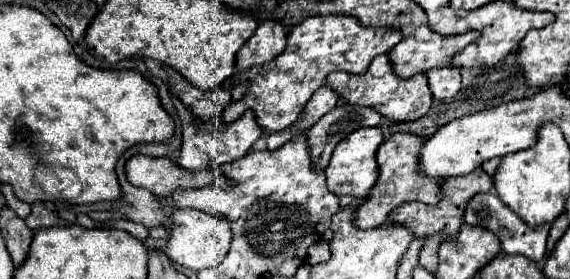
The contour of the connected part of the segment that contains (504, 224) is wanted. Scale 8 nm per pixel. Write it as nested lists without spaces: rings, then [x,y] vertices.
[[[493,192],[475,194],[467,204],[463,222],[471,224],[471,226],[483,226],[483,228],[495,232],[499,236],[499,240],[501,240],[501,246],[503,246],[501,252],[503,254],[523,254],[523,256],[527,256],[527,258],[531,258],[535,262],[541,262],[545,258],[547,230],[551,230],[551,226],[539,226],[539,230],[531,230],[531,226],[527,226],[513,210],[507,210],[507,206],[503,206],[499,196],[493,194]]]

